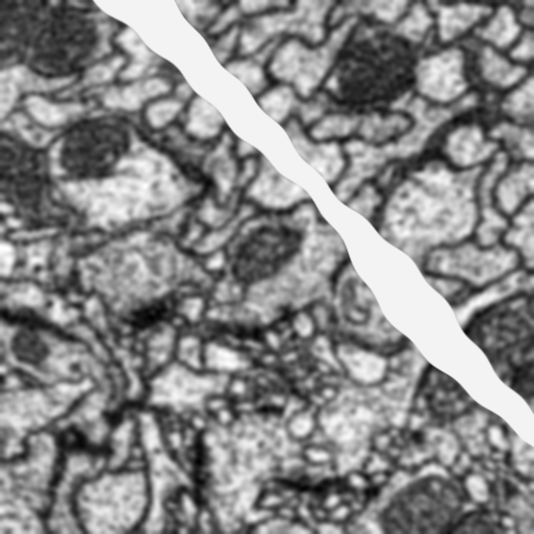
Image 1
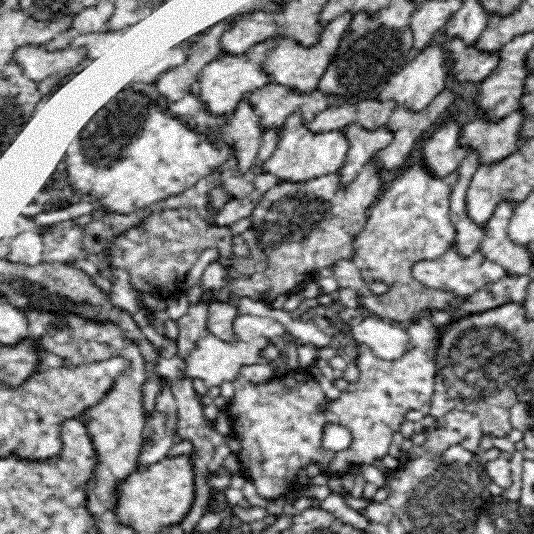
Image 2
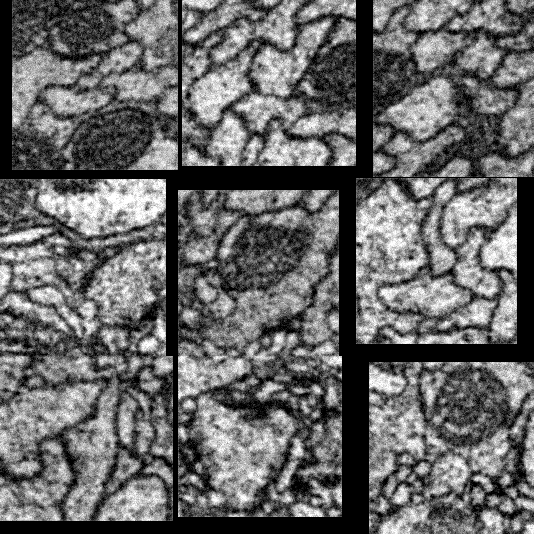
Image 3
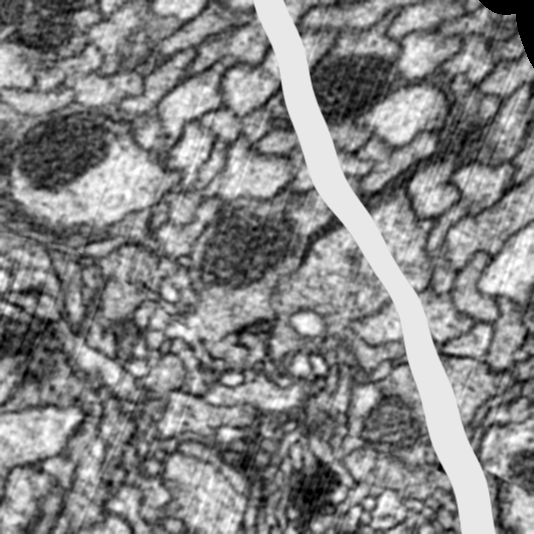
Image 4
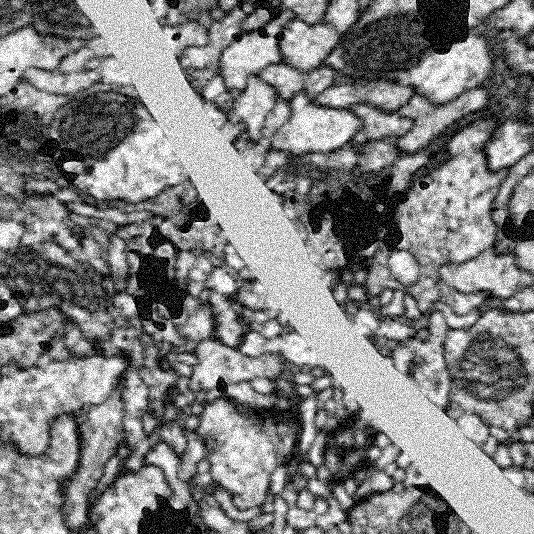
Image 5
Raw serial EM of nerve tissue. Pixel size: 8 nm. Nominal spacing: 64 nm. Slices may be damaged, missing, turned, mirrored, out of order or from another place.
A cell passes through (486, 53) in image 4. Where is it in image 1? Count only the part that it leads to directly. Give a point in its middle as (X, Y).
(501, 31)

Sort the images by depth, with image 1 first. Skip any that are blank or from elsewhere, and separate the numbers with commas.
1, 2, 3, 5, 4

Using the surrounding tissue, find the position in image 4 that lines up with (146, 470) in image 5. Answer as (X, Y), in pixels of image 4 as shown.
(108, 517)

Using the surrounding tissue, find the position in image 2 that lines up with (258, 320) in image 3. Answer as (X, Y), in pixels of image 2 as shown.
(291, 271)

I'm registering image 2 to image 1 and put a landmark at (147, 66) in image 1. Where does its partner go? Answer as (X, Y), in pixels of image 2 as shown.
(127, 18)

